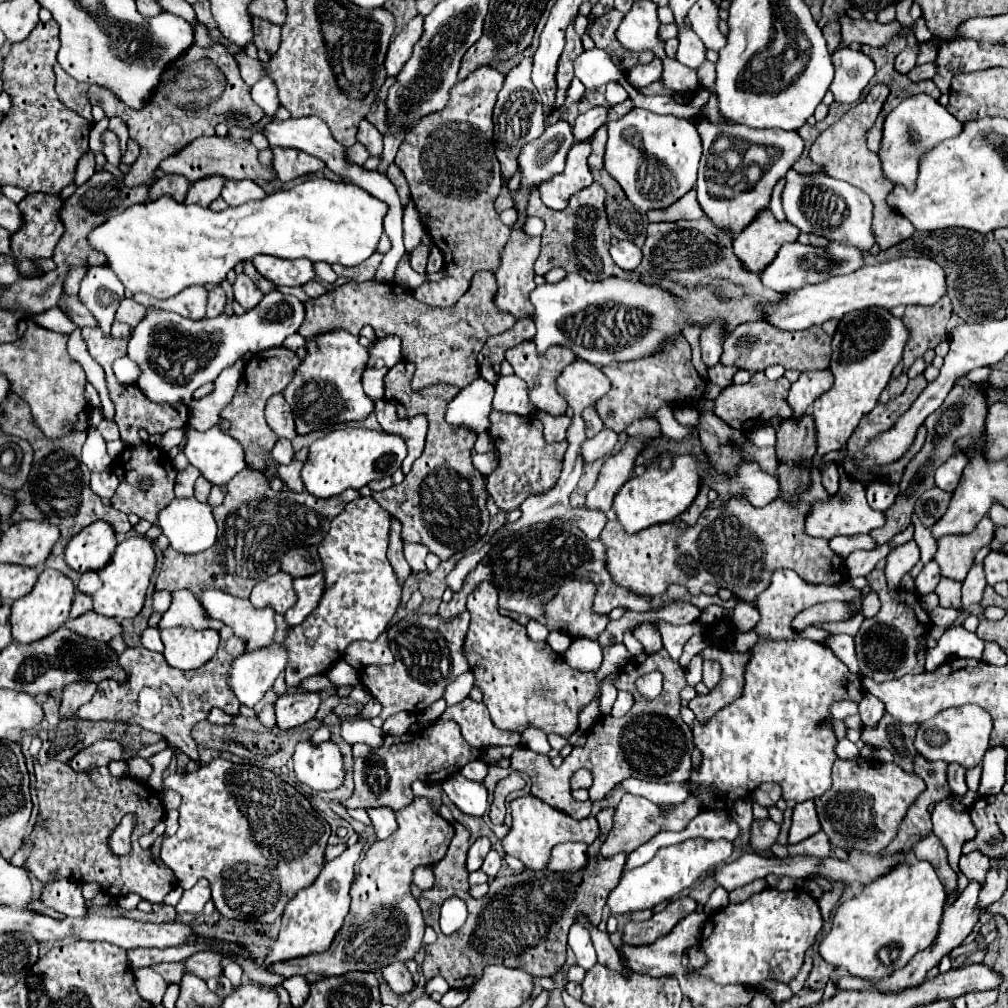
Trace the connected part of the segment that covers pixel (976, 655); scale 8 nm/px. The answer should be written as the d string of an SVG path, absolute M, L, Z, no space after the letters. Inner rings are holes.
M962 626L946 630L942 638L938 640L937 646L926 652L926 672L932 672L934 668L938 668L938 664L946 662L946 656L949 654L958 654L960 658L980 660L984 654L984 640L964 630Z

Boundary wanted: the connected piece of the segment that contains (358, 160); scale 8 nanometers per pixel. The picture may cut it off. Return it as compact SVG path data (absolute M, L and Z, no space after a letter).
M356 142L356 144L350 146L350 148L346 148L346 154L348 154L350 164L364 164L364 162L370 158L368 150L366 150L360 142Z

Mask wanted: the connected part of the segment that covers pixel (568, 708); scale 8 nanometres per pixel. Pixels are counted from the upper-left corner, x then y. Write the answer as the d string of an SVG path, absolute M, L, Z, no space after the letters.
M482 582L470 592L466 610L472 620L462 646L464 656L474 674L474 686L482 690L484 704L496 728L522 734L528 726L534 726L546 734L554 732L564 738L574 734L578 730L578 712L600 692L594 672L570 668L546 642L530 640L524 626L500 616L498 590L490 582Z

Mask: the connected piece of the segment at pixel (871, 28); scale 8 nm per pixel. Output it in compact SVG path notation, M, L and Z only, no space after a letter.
M842 16L840 20L842 26L842 42L840 46L850 46L852 42L860 44L870 44L870 46L882 46L886 40L890 40L894 34L904 34L898 22L890 24L878 24L878 22L868 22L868 20L854 20L850 16Z

